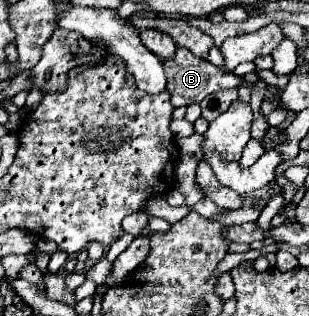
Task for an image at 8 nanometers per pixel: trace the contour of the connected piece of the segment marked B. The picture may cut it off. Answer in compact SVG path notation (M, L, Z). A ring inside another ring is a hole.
M176 49L174 59L164 61L164 69L166 69L166 77L168 77L168 93L172 95L172 105L174 107L188 107L190 103L200 103L206 95L214 93L214 91L222 91L222 89L236 89L240 85L246 85L250 91L254 89L254 83L246 83L242 77L236 77L230 71L224 71L212 63L208 63L206 59L200 59L196 55L192 55L186 49Z

